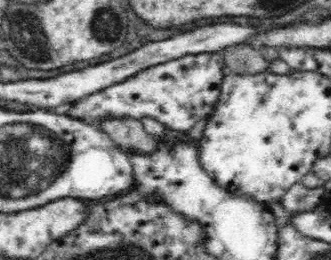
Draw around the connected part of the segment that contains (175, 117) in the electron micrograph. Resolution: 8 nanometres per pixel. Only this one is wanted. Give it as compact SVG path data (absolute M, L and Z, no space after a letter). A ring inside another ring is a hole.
M187 54L183 58L168 60L72 100L67 116L97 128L109 120L152 118L171 130L185 132L215 114L223 78L222 66L222 57L215 54Z

